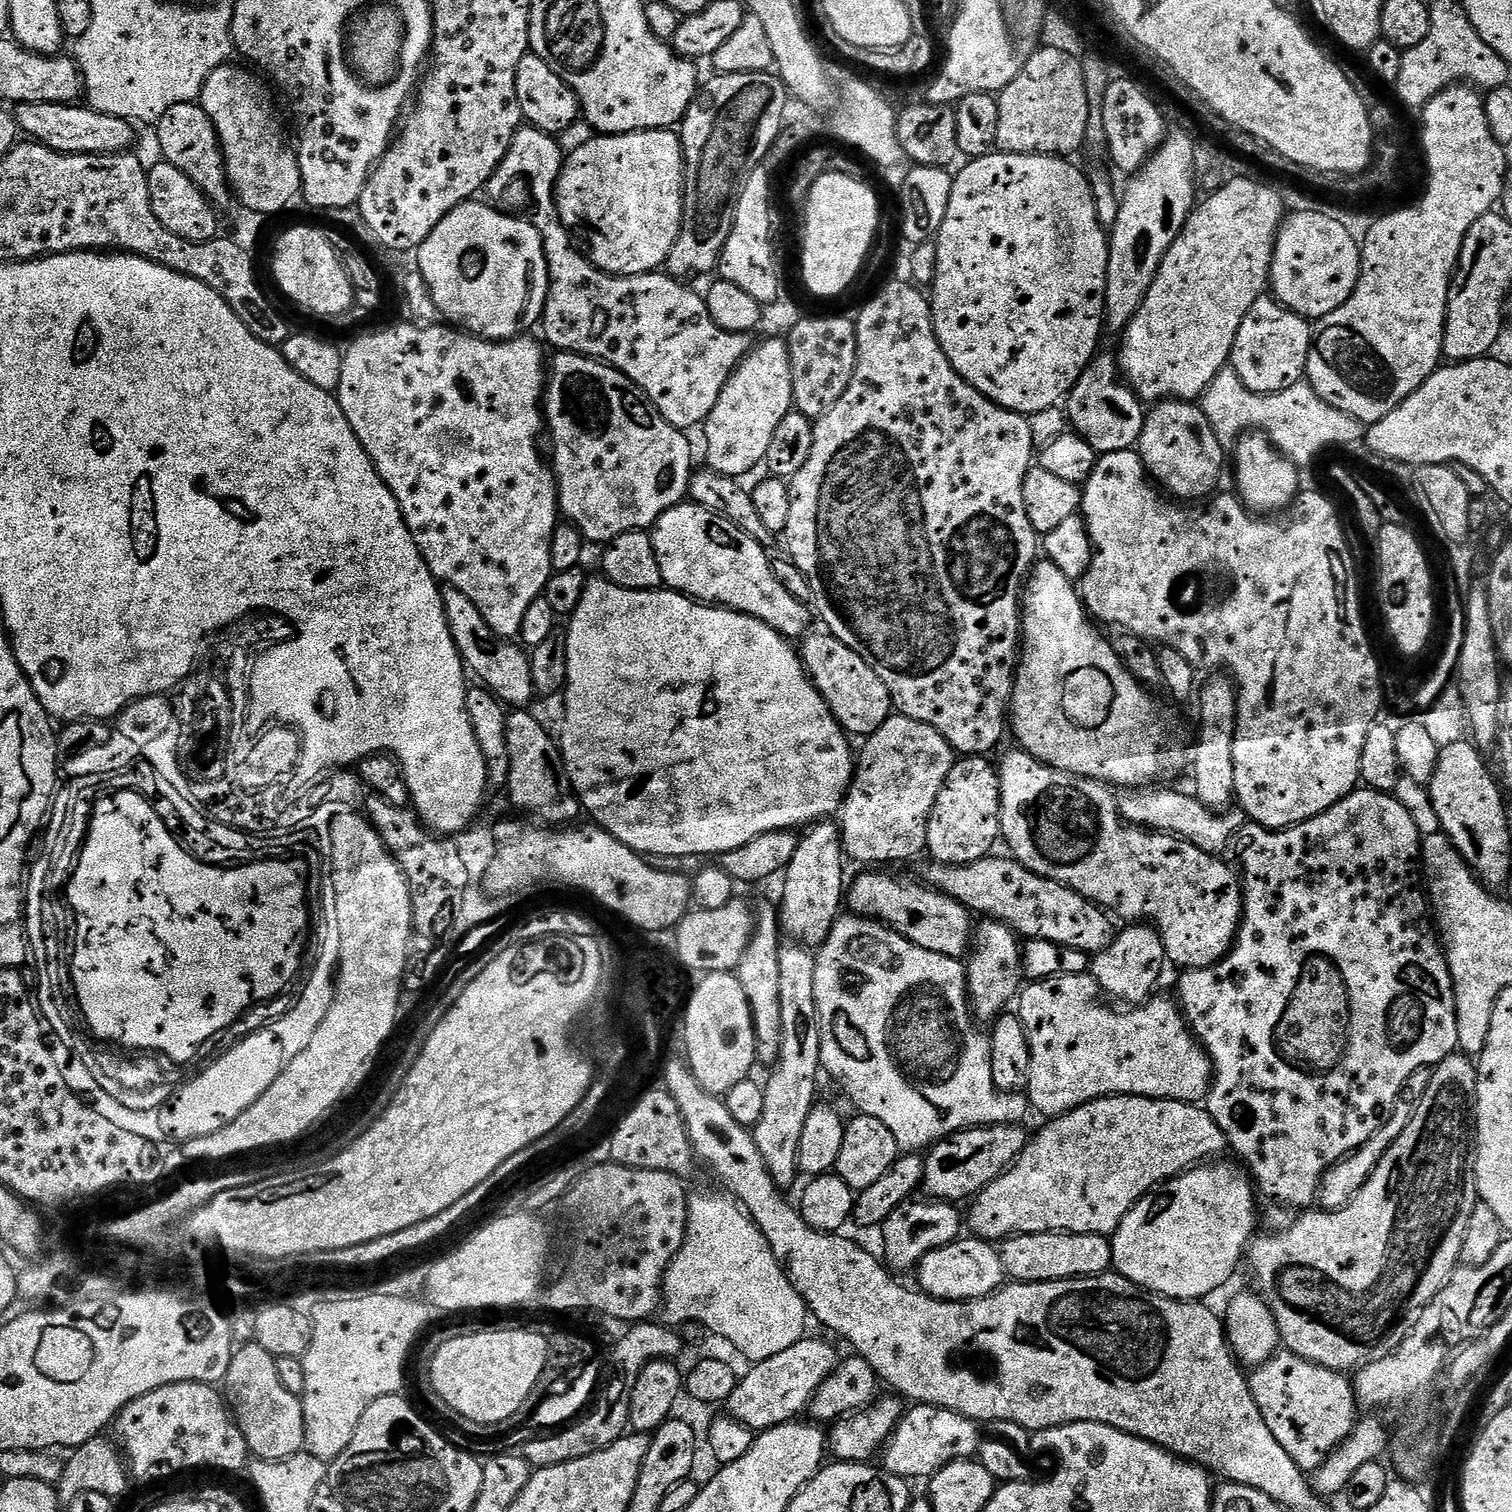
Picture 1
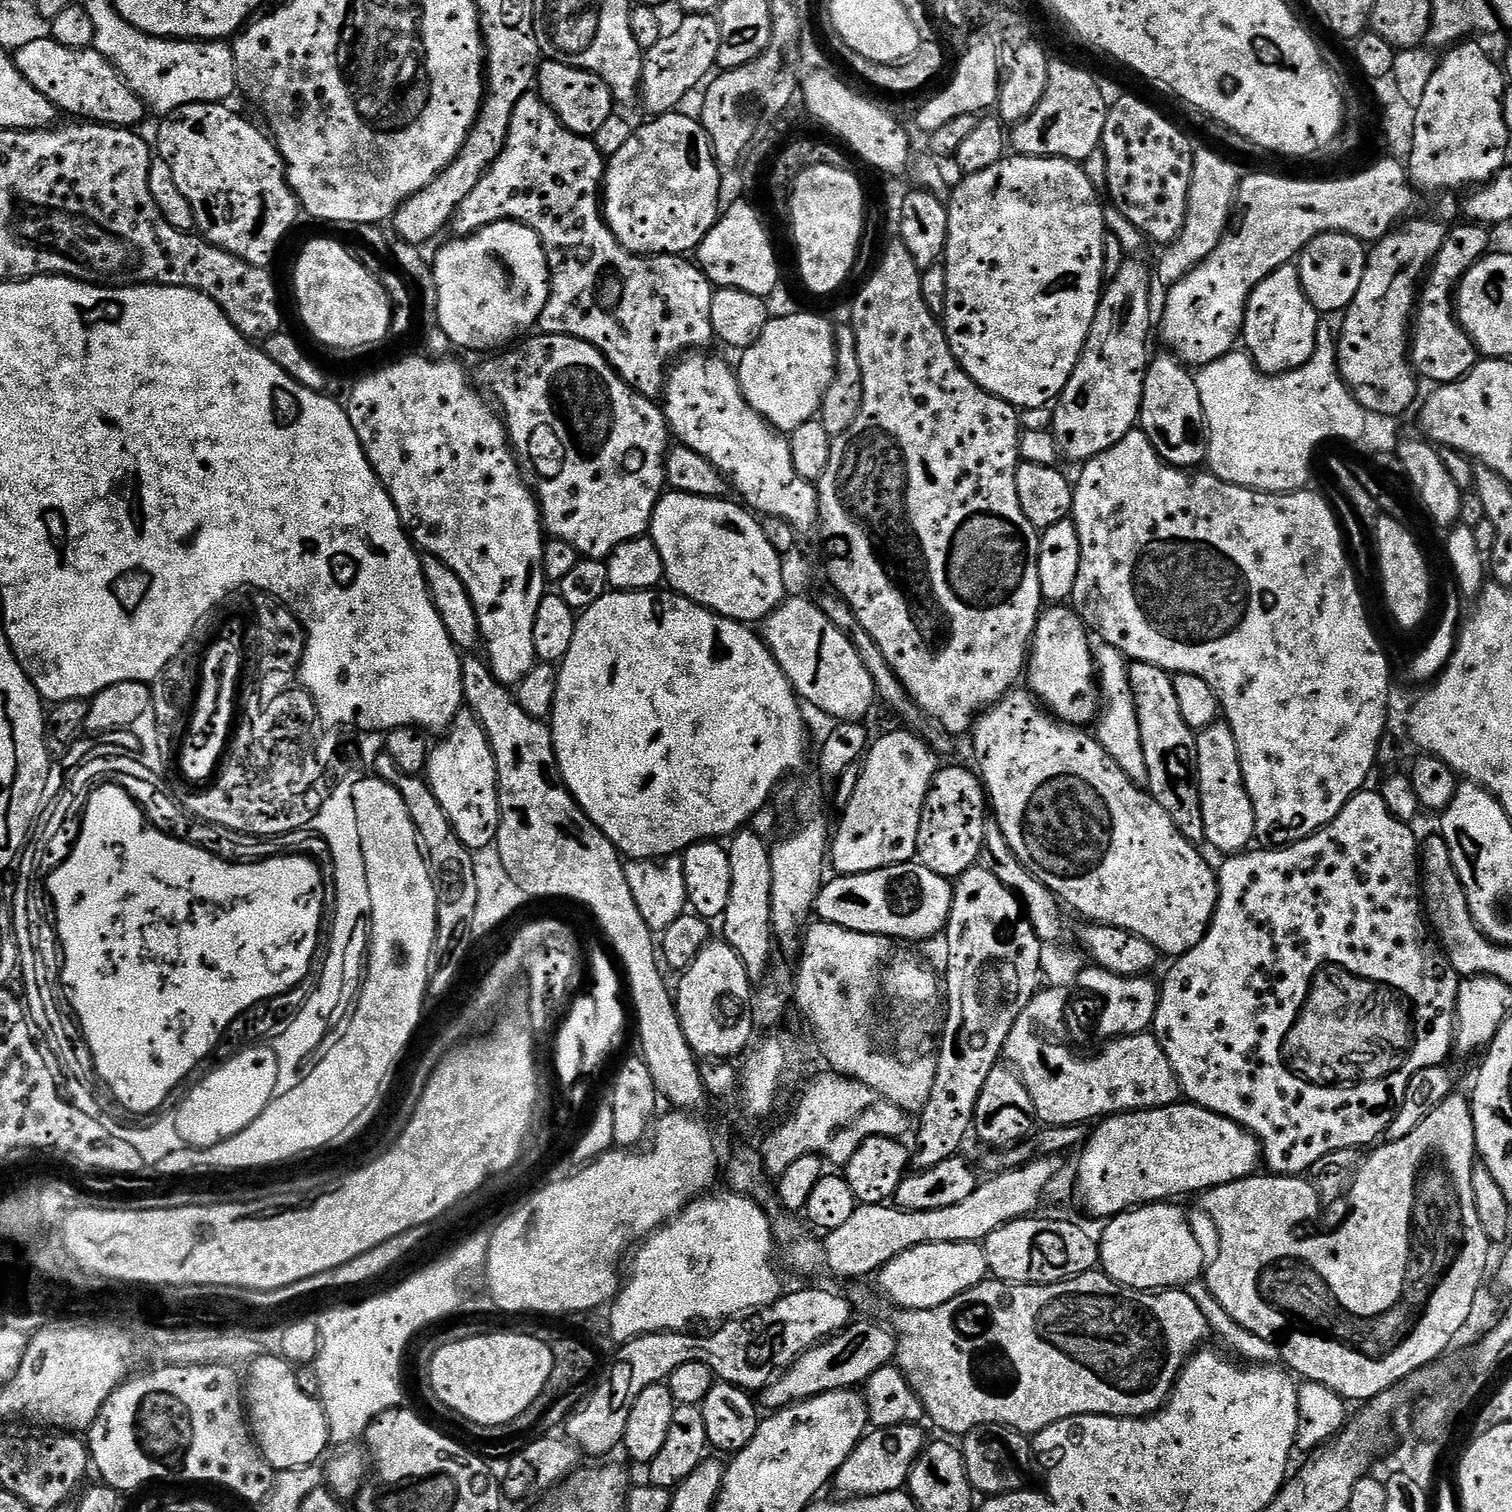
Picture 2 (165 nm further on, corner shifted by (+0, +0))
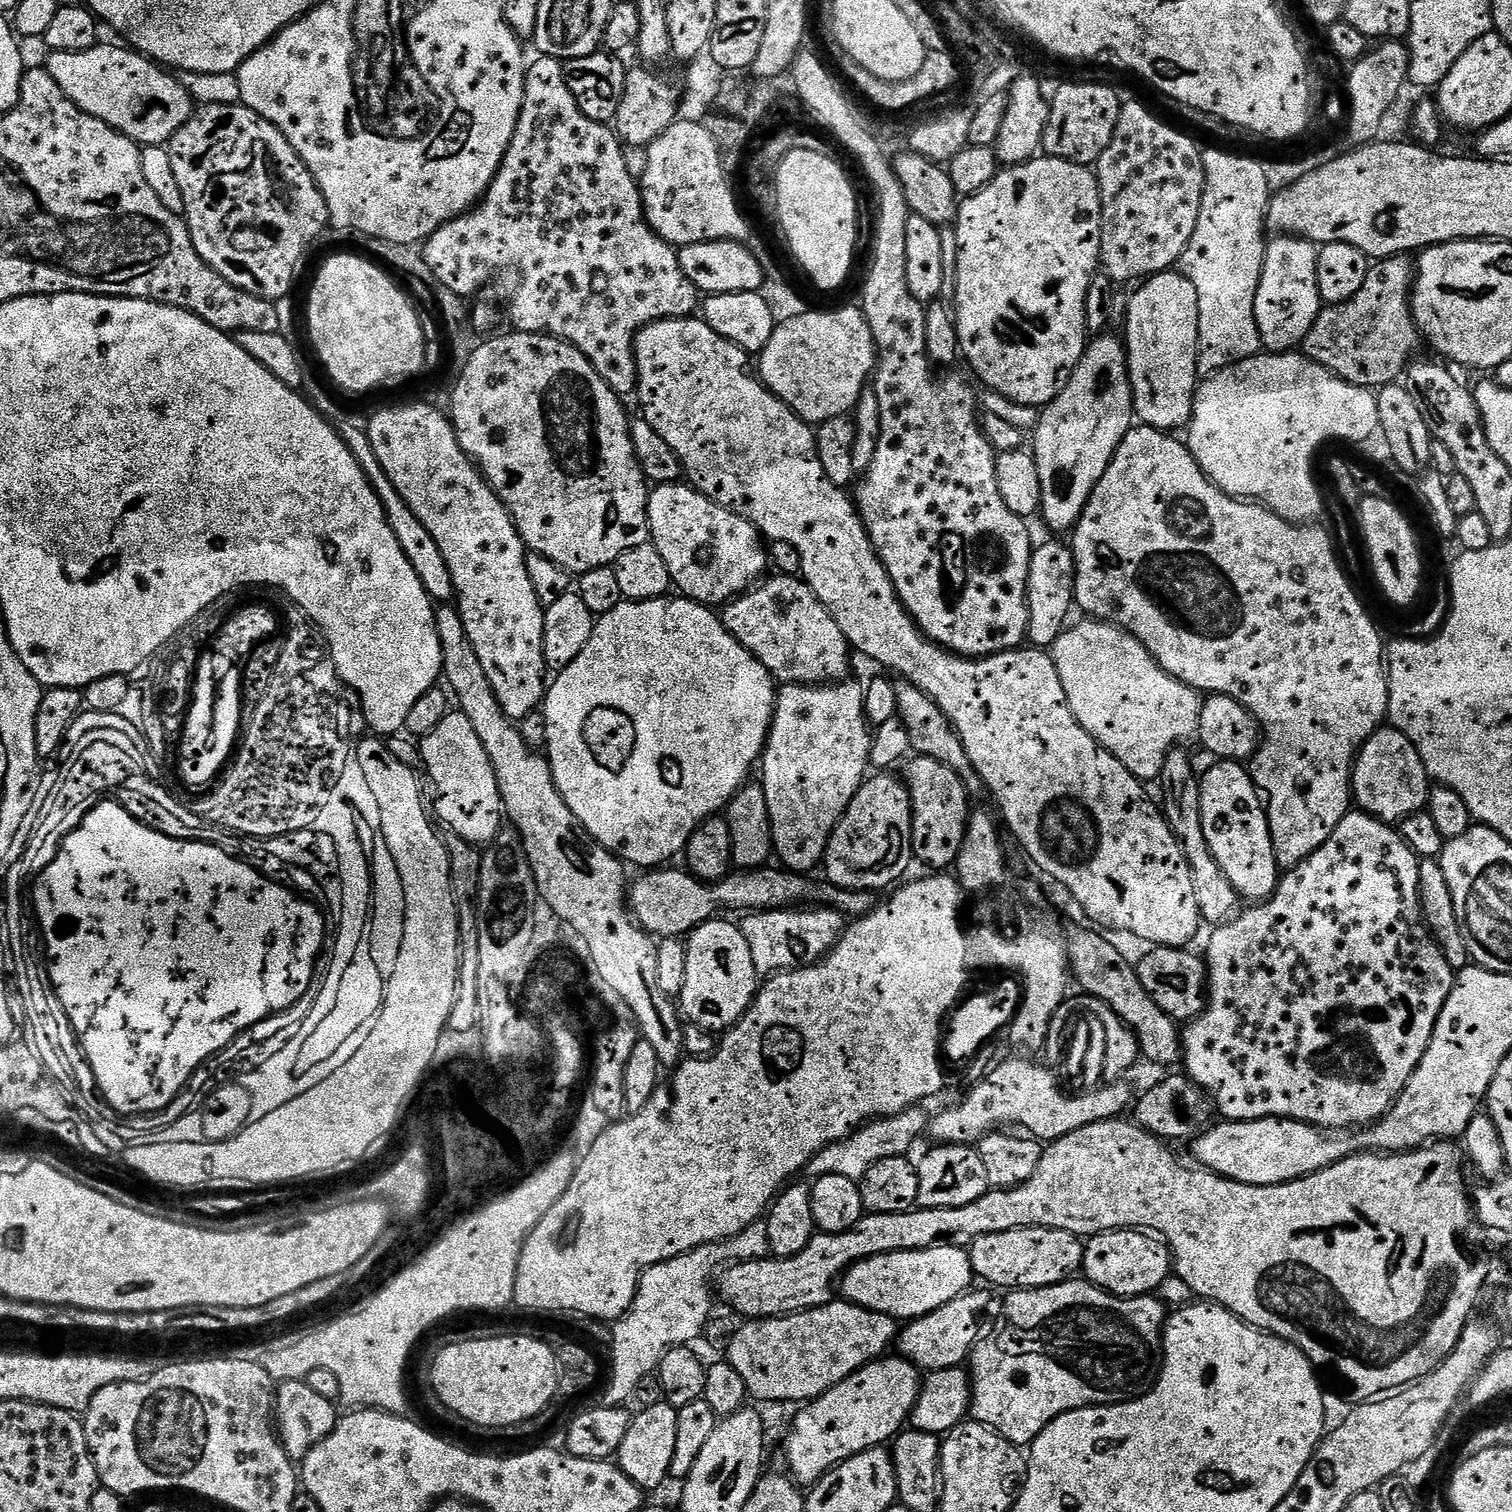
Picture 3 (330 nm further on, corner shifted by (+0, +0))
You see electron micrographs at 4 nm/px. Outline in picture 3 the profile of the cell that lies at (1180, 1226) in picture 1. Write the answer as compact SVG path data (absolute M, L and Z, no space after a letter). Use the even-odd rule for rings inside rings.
M1122 1228L1100 1232L1084 1245L1083 1275L1089 1284L1097 1284L1113 1296L1147 1296L1159 1289L1173 1271L1172 1254L1163 1239L1144 1230Z

